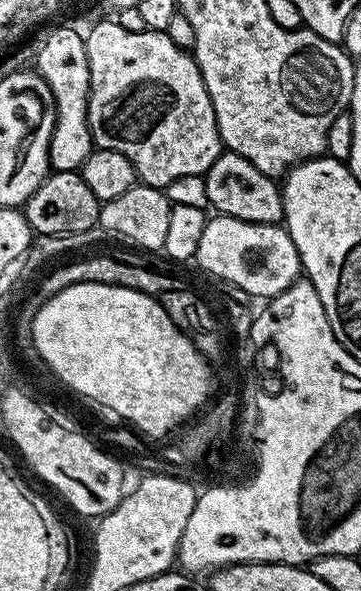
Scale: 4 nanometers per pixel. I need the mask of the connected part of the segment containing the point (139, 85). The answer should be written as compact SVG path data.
M116 21L110 23L95 22L94 28L85 35L86 52L88 53L88 77L90 78L90 96L88 97L88 125L90 135L94 138L94 147L112 149L116 153L124 153L134 167L135 176L145 186L166 188L169 183L176 181L176 177L189 175L205 176L206 170L224 154L222 138L216 125L216 113L212 109L212 101L208 97L208 89L204 85L204 77L198 68L198 62L187 48L180 47L172 41L172 37L165 31L129 31Z

